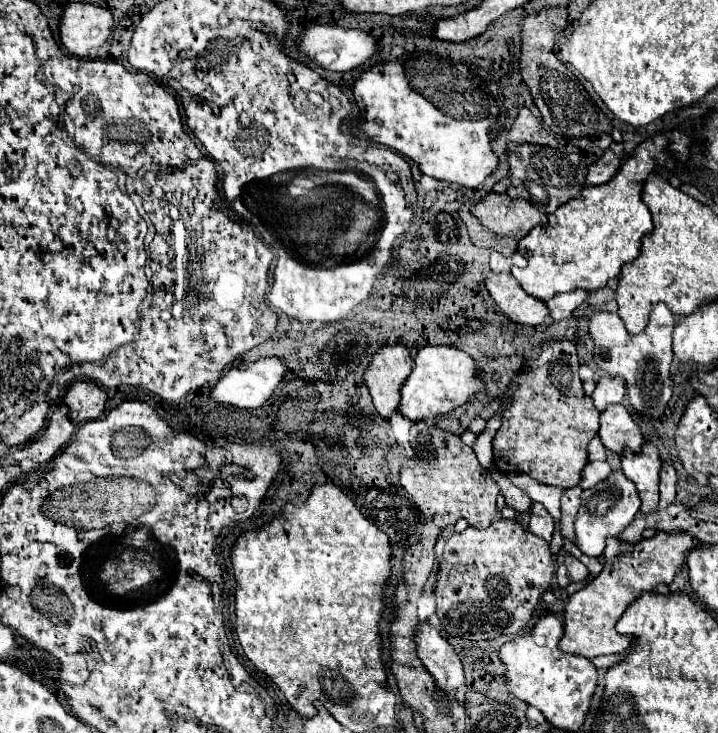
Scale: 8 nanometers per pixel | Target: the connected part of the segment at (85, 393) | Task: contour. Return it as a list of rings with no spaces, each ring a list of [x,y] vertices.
[[[74,381],[64,395],[64,403],[68,405],[70,419],[72,423],[78,425],[98,419],[104,413],[106,399],[108,395],[96,383],[90,381]]]

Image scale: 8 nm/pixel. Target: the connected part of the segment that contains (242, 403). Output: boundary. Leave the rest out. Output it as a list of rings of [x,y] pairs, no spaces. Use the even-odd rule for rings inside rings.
[[[270,357],[232,367],[212,389],[210,399],[238,409],[258,409],[284,379],[284,361]]]

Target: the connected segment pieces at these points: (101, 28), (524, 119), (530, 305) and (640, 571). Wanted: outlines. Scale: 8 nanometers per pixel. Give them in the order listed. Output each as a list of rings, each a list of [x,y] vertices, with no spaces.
[[[70,1],[60,19],[60,41],[78,59],[100,59],[108,55],[112,25],[108,9]]]
[[[518,107],[518,115],[508,129],[508,141],[518,143],[538,143],[538,145],[556,145],[556,139],[548,135],[540,119],[536,119],[528,107]]]
[[[490,269],[484,277],[484,285],[496,305],[518,323],[542,325],[550,317],[546,303],[524,295],[522,287],[518,287],[516,279],[510,273],[494,273]]]
[[[664,531],[634,545],[622,543],[618,539],[608,539],[602,573],[584,589],[568,597],[564,607],[564,637],[558,643],[560,651],[582,655],[586,659],[628,651],[632,639],[614,631],[616,621],[642,591],[652,591],[658,583],[672,583],[676,571],[684,565],[686,551],[690,551],[694,545],[698,545],[698,539],[690,539],[690,535],[670,535]]]

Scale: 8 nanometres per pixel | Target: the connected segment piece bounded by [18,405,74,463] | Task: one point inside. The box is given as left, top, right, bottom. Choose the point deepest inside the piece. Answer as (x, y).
(59, 431)

